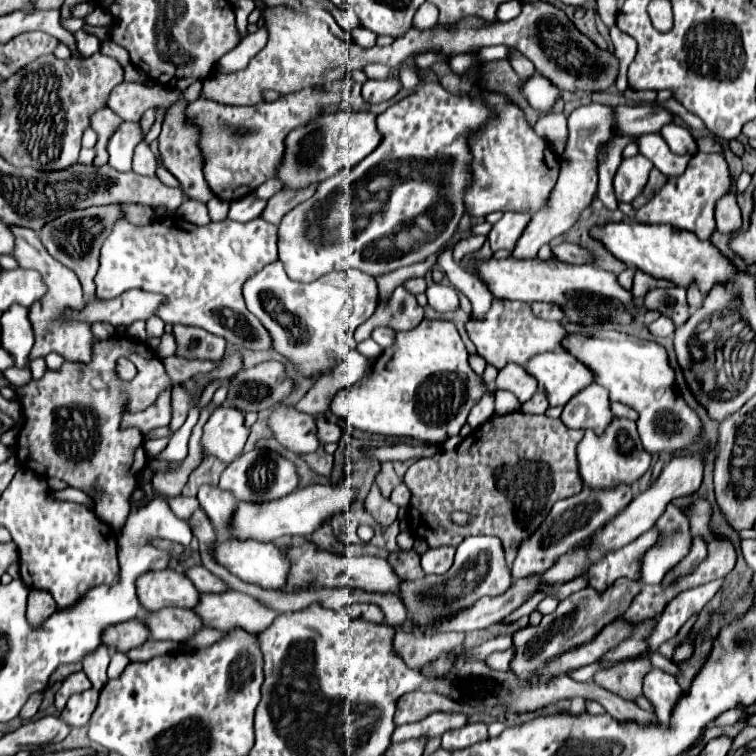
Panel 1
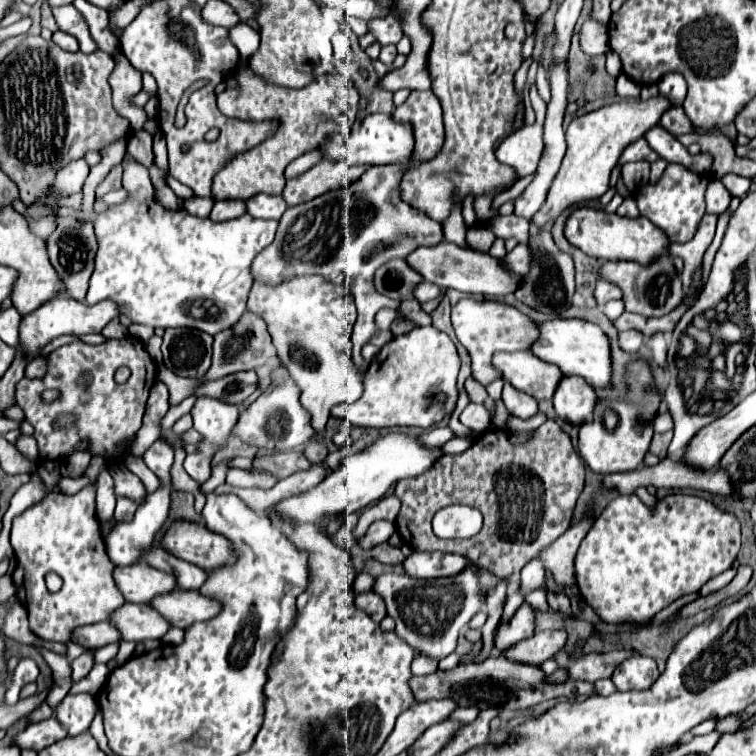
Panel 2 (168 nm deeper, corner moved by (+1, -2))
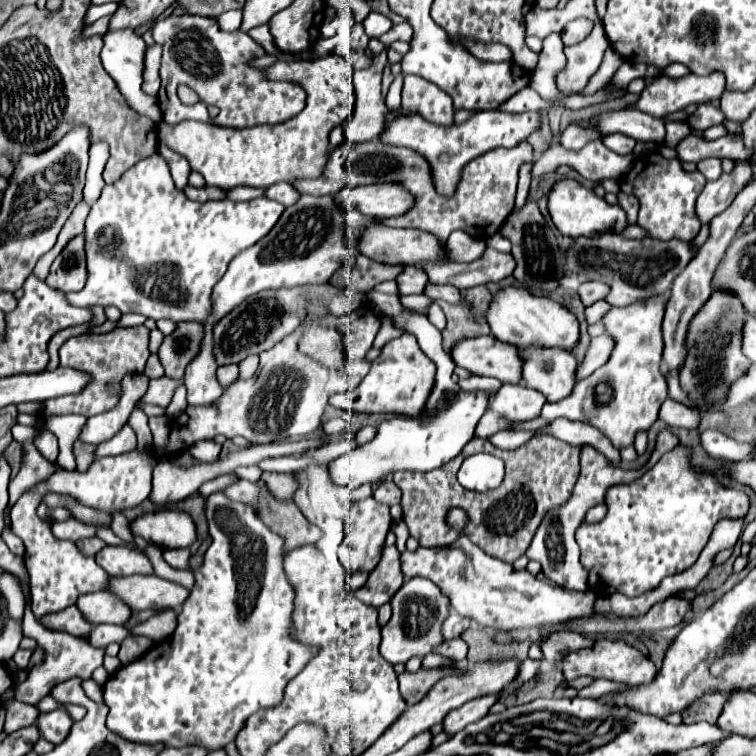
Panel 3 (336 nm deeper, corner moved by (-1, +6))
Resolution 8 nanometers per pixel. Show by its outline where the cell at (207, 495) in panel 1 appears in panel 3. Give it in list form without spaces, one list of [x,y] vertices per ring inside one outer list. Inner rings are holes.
[[[213,493],[205,499],[205,515],[209,521],[209,533],[211,533],[211,545],[203,555],[203,563],[195,569],[195,585],[191,589],[191,597],[187,599],[187,605],[183,605],[179,617],[177,617],[177,629],[173,631],[173,635],[165,641],[157,641],[143,657],[131,661],[129,665],[123,665],[121,669],[117,669],[107,683],[103,685],[103,697],[105,697],[105,705],[109,707],[109,715],[107,715],[107,727],[133,743],[143,743],[143,745],[165,745],[165,747],[189,747],[189,745],[197,745],[203,747],[207,751],[219,751],[225,749],[227,743],[235,741],[237,733],[245,727],[245,721],[257,713],[259,709],[269,709],[279,705],[279,701],[283,699],[283,689],[289,681],[289,677],[295,677],[315,655],[317,649],[315,645],[305,645],[299,639],[295,639],[295,631],[293,631],[293,611],[295,611],[295,587],[289,583],[287,575],[285,575],[285,567],[283,567],[283,547],[285,547],[285,539],[279,537],[277,533],[273,533],[267,525],[263,525],[263,521],[259,521],[259,515],[255,513],[253,507],[243,505],[243,503],[235,503],[231,499],[227,499],[223,493]],[[239,535],[247,535],[247,543],[239,543]]]

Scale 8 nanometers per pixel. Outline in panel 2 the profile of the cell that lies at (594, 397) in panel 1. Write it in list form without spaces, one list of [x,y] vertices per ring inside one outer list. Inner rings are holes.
[[[561,377],[557,393],[553,395],[555,413],[573,425],[593,421],[593,407],[597,395],[593,387],[581,377]]]

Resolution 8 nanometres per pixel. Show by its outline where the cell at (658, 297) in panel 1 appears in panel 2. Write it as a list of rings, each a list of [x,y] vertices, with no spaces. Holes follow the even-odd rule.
[[[669,255],[655,257],[647,267],[637,265],[635,261],[611,261],[611,263],[605,261],[599,267],[599,277],[617,285],[623,291],[625,311],[639,313],[643,317],[663,317],[671,313],[685,295],[681,279],[679,279],[679,271],[669,261]]]

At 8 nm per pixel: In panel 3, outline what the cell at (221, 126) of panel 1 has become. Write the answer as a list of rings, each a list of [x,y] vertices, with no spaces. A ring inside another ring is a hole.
[[[327,55],[323,59],[277,61],[271,67],[263,69],[263,75],[271,81],[291,81],[305,89],[307,105],[305,109],[279,125],[259,125],[253,129],[219,129],[217,125],[203,125],[199,121],[183,121],[179,125],[159,125],[159,139],[167,141],[171,149],[181,153],[193,171],[201,173],[207,185],[219,189],[233,189],[239,185],[267,189],[279,181],[293,181],[295,177],[317,177],[323,171],[329,153],[329,133],[337,125],[343,125],[351,117],[351,109],[355,109],[355,89],[351,89],[351,65],[341,55]]]

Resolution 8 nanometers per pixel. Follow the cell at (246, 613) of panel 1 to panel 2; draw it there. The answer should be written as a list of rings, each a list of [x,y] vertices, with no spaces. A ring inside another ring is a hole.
[[[173,589],[173,593],[163,593],[149,603],[157,613],[161,613],[173,627],[187,629],[197,621],[207,621],[221,611],[219,601],[203,597],[199,591]]]

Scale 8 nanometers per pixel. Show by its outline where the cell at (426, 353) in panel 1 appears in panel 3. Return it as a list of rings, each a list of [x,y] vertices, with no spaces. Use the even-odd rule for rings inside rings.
[[[403,333],[381,349],[381,355],[371,363],[369,373],[357,389],[331,395],[329,405],[347,409],[351,413],[399,413],[417,417],[425,411],[427,397],[431,395],[431,389],[435,385],[435,371],[435,363],[421,351],[417,339],[411,333]]]

